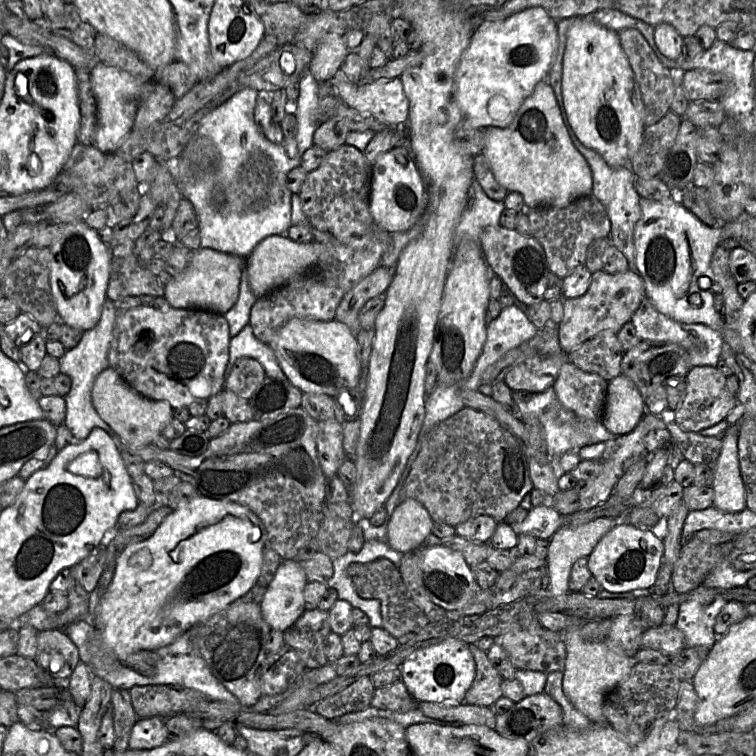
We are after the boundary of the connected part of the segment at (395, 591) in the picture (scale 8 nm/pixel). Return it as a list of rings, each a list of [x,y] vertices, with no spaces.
[[[386,558],[366,563],[351,563],[347,568],[357,594],[364,599],[380,602],[382,628],[398,639],[406,633],[418,633],[428,623],[424,612],[411,598],[398,567]]]

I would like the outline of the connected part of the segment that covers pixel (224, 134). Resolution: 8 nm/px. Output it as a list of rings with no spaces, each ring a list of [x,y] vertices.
[[[307,69],[300,80],[300,94],[296,104],[291,104],[291,111],[296,115],[298,130],[293,138],[284,138],[281,144],[274,144],[270,142],[263,132],[258,128],[255,119],[255,107],[259,96],[259,92],[251,87],[242,87],[236,93],[234,93],[227,101],[218,106],[216,109],[211,111],[201,122],[197,135],[207,137],[216,146],[218,151],[218,162],[217,169],[214,173],[201,174],[200,168],[190,161],[188,158],[182,156],[179,157],[177,163],[171,163],[171,172],[178,186],[179,193],[182,198],[189,200],[195,209],[198,218],[198,230],[200,232],[200,247],[211,248],[220,252],[235,254],[246,258],[250,255],[256,245],[270,235],[282,235],[285,234],[288,228],[291,226],[291,198],[292,192],[288,189],[286,185],[287,174],[294,168],[299,167],[301,164],[301,159],[305,151],[313,146],[314,134],[318,128],[318,90],[319,82],[314,78],[312,73]]]

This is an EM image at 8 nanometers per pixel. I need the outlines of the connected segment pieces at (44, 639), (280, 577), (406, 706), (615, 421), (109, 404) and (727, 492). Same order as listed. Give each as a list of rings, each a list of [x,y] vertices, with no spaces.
[[[49,629],[38,633],[36,663],[45,670],[49,670],[51,661],[61,659],[60,670],[68,666],[74,670],[81,661],[79,650],[64,630]]]
[[[282,560],[260,603],[263,619],[271,629],[283,632],[302,615],[307,582],[299,562]]]
[[[398,679],[388,686],[375,688],[370,706],[404,713],[416,709],[418,702],[409,694],[401,679]]]
[[[623,373],[608,382],[603,425],[616,436],[630,433],[646,413],[643,397]]]
[[[110,366],[95,379],[91,397],[92,404],[99,416],[130,448],[150,445],[173,418],[174,409],[169,402],[141,396]]]
[[[729,425],[721,436],[722,448],[713,470],[713,506],[725,512],[746,509],[745,486],[738,457],[739,425]]]

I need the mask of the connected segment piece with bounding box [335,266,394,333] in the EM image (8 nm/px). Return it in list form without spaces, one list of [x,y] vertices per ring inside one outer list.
[[[379,266],[362,278],[341,299],[335,319],[357,333],[361,329],[358,319],[360,309],[370,299],[386,292],[393,275],[393,269]]]

